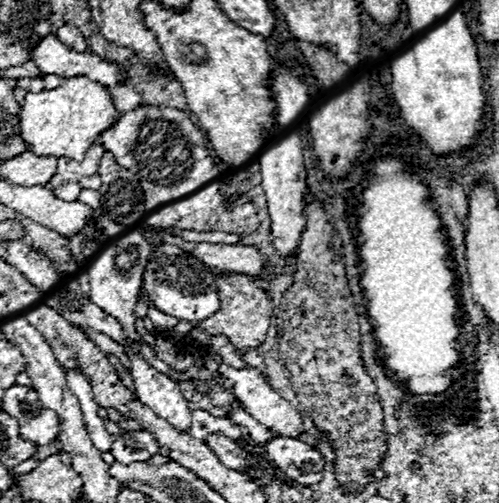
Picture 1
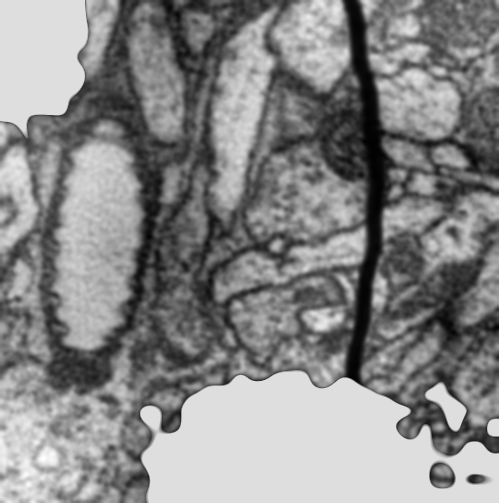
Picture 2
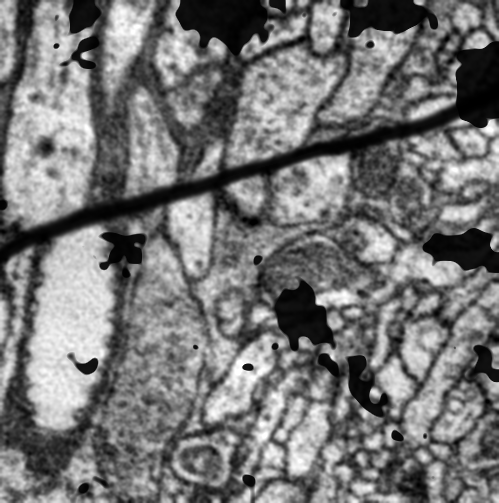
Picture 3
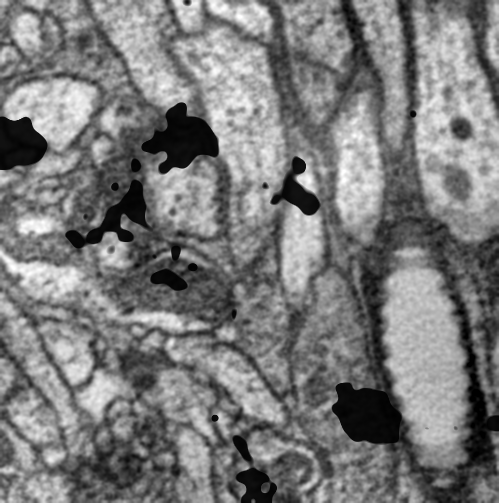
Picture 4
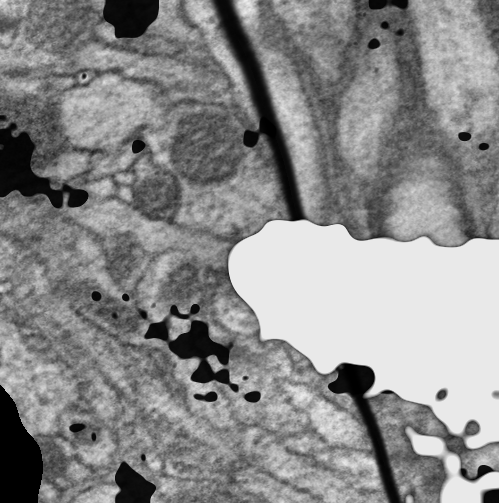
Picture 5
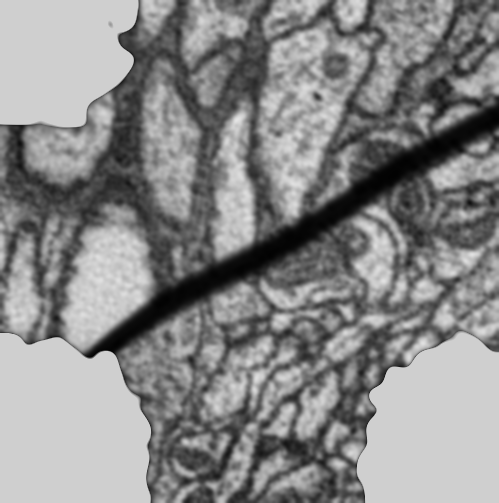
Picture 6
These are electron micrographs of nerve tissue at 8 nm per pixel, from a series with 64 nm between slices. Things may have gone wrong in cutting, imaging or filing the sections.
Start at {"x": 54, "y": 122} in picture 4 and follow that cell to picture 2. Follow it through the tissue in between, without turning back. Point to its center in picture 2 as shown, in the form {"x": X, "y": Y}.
{"x": 424, "y": 108}

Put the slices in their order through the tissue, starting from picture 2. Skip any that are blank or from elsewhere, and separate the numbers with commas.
2, 5, 1, 6, 3, 4

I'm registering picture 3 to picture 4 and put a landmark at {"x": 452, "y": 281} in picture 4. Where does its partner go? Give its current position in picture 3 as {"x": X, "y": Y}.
{"x": 39, "y": 265}

